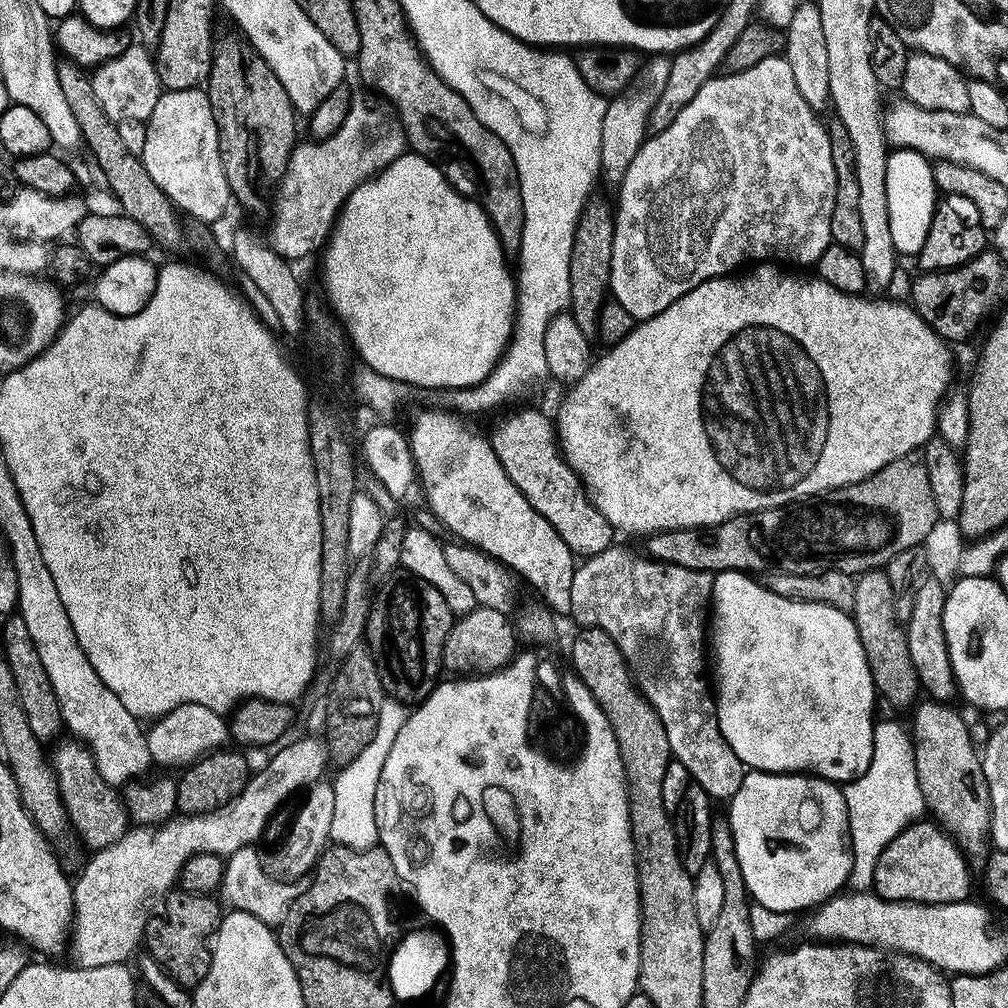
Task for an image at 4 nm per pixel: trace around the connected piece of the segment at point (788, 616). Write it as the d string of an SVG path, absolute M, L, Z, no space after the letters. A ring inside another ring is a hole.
M743 571L715 573L712 582L712 603L710 605L710 648L716 651L716 680L714 676L714 696L716 717L720 723L726 742L738 754L738 758L749 769L758 772L777 774L815 774L833 782L847 782L856 779L870 766L872 757L872 730L874 727L874 709L878 699L876 683L872 680L862 642L858 638L856 623L843 608L815 604L805 600L782 598L764 587L759 579L751 580Z

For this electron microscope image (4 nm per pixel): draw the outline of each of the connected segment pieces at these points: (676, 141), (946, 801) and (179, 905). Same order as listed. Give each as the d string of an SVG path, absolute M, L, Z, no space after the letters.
M783 55L770 56L763 58L762 62L758 62L756 66L751 66L745 72L717 74L706 82L706 86L702 86L702 90L698 90L698 94L694 94L694 98L690 98L690 102L686 102L686 107L682 109L682 114L678 114L678 118L674 118L674 122L670 122L670 126L666 126L666 130L651 135L645 139L644 145L638 150L638 154L634 154L634 162L630 162L630 166L626 170L624 179L618 185L620 191L620 205L614 208L614 227L612 230L612 265L610 266L610 292L614 300L620 303L629 311L636 322L648 320L652 316L657 316L662 310L666 310L666 306L670 306L678 298L682 298L682 294L686 294L690 290L694 290L702 282L707 280L717 280L720 276L726 276L737 271L739 264L744 264L747 260L756 260L752 262L784 262L780 260L789 260L792 264L808 264L815 265L820 259L820 255L825 252L828 245L832 243L832 235L830 234L830 214L834 210L834 198L836 197L836 164L832 161L832 149L834 141L828 137L826 129L820 125L821 117L812 111L812 107L806 102L806 98L798 92L798 86L794 86L794 70L790 70L787 59Z
M924 698L915 705L911 713L910 735L918 786L924 795L924 803L931 819L955 840L965 857L984 858L990 851L992 831L990 790L978 744L976 748L967 722L952 706L948 702Z
M183 890L169 892L144 930L143 943L146 945L147 955L153 956L164 967L164 971L180 984L199 984L206 978L212 965L210 941L220 927L222 911L219 907L221 905L211 895Z

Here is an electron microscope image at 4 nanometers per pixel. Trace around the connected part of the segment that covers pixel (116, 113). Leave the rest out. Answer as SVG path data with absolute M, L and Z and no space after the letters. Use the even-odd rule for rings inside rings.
M129 43L122 54L99 65L90 77L102 110L115 122L122 119L140 119L147 122L154 106L158 106L162 91L160 75L156 72L153 53L143 43Z

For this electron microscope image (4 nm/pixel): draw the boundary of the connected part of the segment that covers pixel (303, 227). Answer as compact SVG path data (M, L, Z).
M353 95L346 120L333 136L317 139L315 142L309 142L310 144L300 142L292 149L292 157L288 159L288 168L278 183L276 200L274 196L276 213L272 216L272 240L270 240L270 247L285 260L297 262L296 260L302 259L303 256L311 257L316 252L312 244L323 245L331 236L332 229L340 219L340 212L355 188L364 181L379 176L398 157L405 155L406 137L400 118L396 115L396 109L383 96L371 95Z

